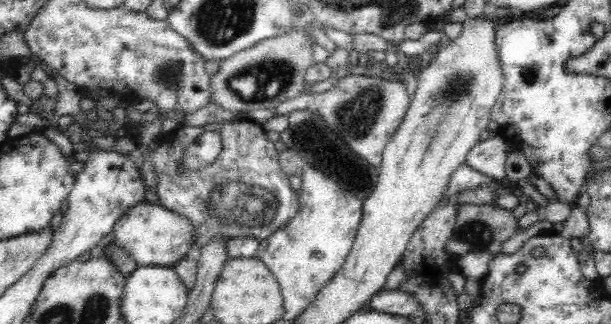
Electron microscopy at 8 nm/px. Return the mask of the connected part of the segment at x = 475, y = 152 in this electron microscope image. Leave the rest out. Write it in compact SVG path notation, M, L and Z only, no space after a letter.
M500 133L491 135L473 146L467 154L466 164L475 171L480 171L495 180L501 180L506 177L507 144Z

